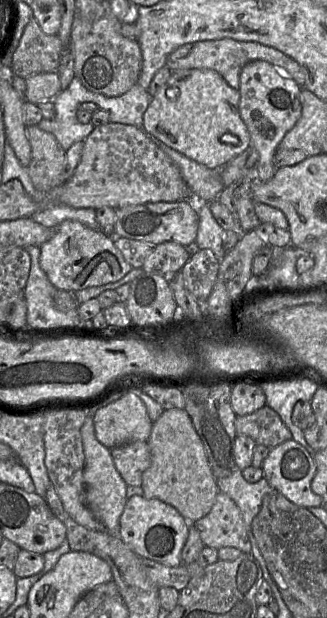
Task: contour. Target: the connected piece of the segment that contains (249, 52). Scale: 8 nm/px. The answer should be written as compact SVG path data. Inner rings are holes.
M223 38L219 40L187 43L178 47L167 57L165 66L172 71L182 69L213 70L219 73L230 87L238 90L241 70L246 64L256 60L269 62L303 87L305 83L305 74L298 62L276 48L257 42L243 42L230 38Z

